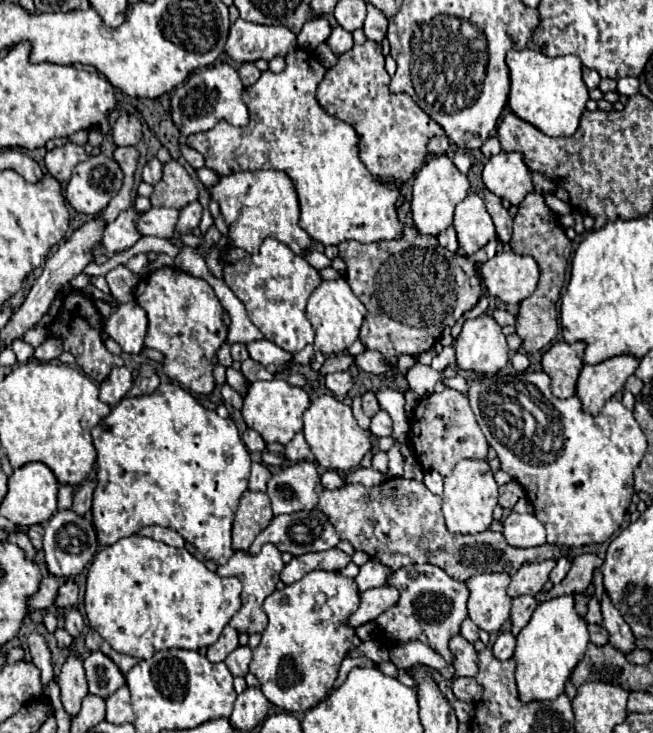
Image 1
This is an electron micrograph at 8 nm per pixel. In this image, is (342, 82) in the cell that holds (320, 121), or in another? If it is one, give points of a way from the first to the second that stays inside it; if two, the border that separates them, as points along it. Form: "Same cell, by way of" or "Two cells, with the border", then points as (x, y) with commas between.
Two cells, with the border (327, 69), (324, 79), (318, 84), (318, 89), (315, 93), (316, 100), (330, 116), (350, 124), (356, 131), (357, 138)

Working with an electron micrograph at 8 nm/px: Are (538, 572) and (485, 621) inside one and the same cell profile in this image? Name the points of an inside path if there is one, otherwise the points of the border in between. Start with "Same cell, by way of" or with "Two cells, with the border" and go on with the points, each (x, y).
Two cells, with the border (511, 577), (511, 582), (506, 592), (508, 593), (508, 596), (512, 598)

